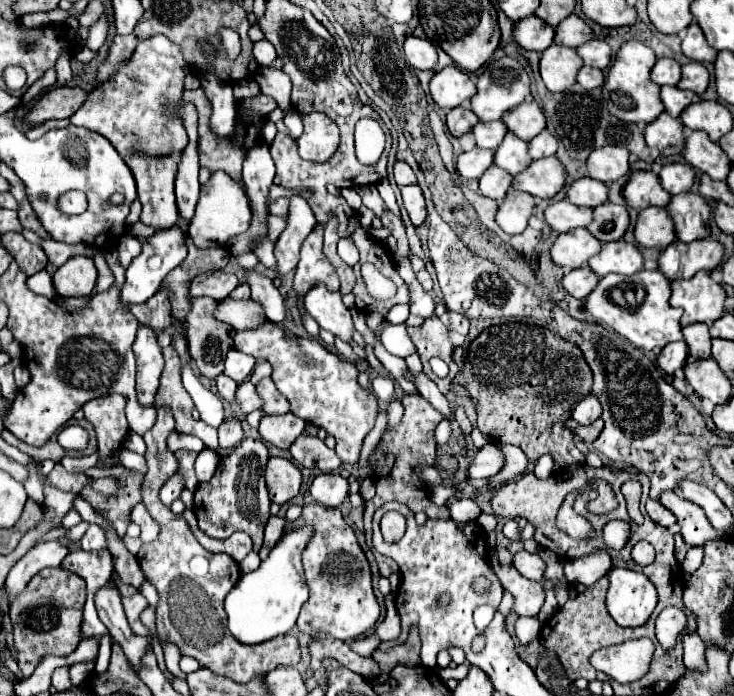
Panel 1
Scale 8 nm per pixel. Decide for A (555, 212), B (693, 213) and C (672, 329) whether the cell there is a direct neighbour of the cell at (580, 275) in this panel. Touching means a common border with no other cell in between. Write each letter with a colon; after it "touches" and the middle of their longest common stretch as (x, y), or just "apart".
A: apart
B: apart
C: touches (592, 289)

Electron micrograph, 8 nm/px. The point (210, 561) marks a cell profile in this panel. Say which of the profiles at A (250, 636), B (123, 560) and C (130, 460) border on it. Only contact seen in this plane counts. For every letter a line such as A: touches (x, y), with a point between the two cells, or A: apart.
A: touches (231, 631)
B: touches (140, 567)
C: touches (145, 463)

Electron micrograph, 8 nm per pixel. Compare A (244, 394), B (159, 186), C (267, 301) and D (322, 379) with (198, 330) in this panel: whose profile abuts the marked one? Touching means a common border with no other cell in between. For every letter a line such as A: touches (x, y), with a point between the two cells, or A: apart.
A: apart
B: apart
C: apart
D: touches (233, 339)

